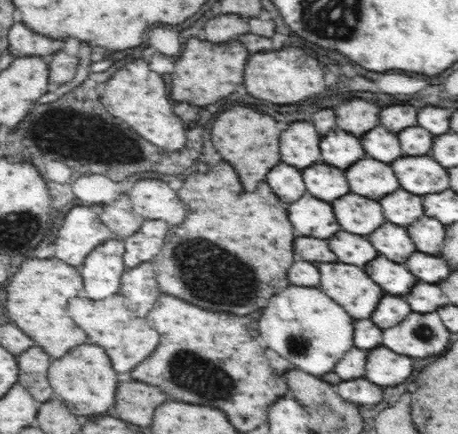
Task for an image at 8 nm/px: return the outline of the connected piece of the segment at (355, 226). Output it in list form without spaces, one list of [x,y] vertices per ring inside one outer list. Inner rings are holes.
[[[349,192],[330,203],[343,230],[358,236],[368,236],[386,222],[377,201]]]

